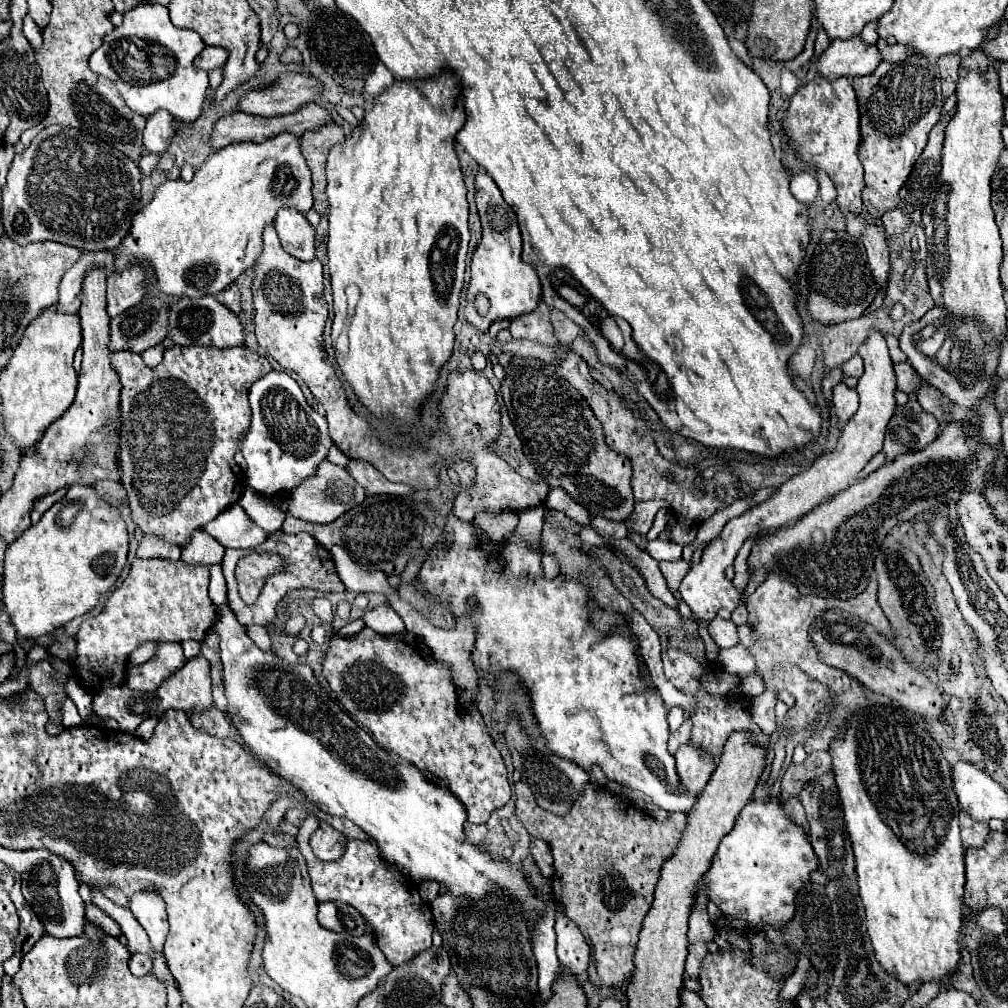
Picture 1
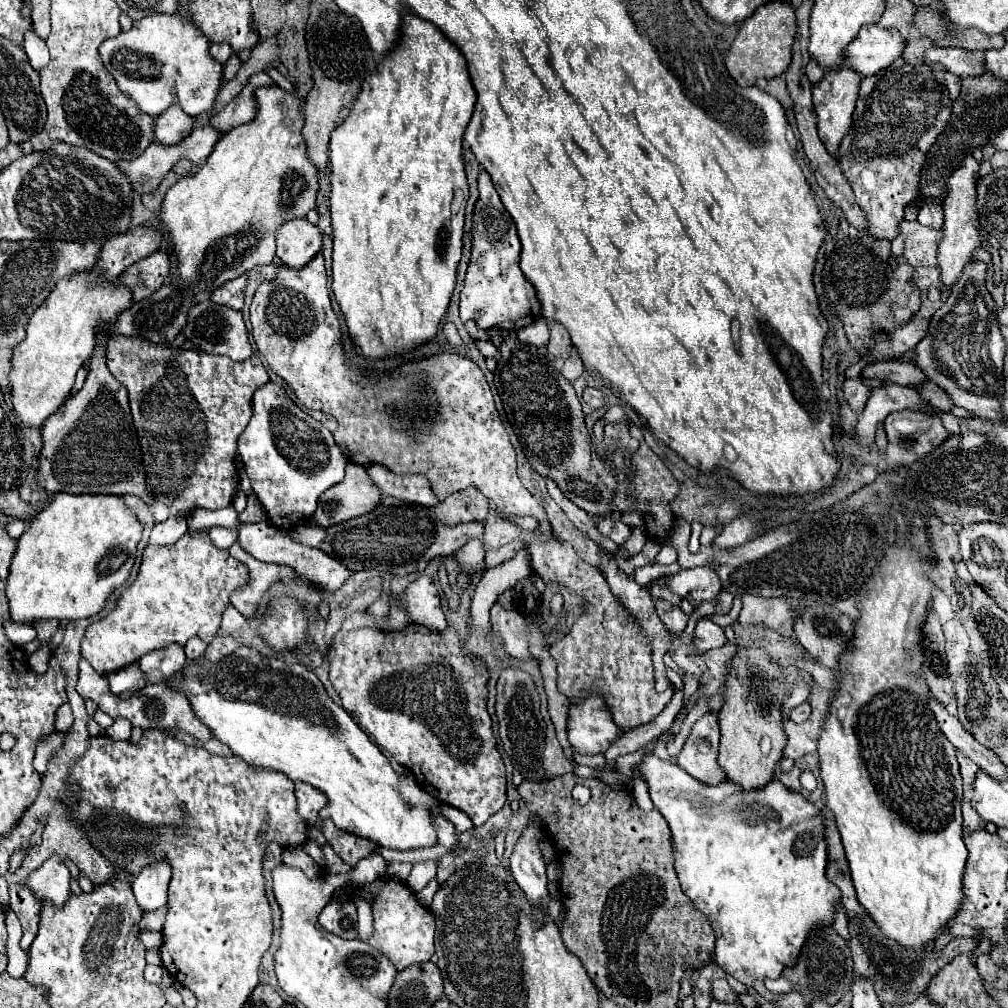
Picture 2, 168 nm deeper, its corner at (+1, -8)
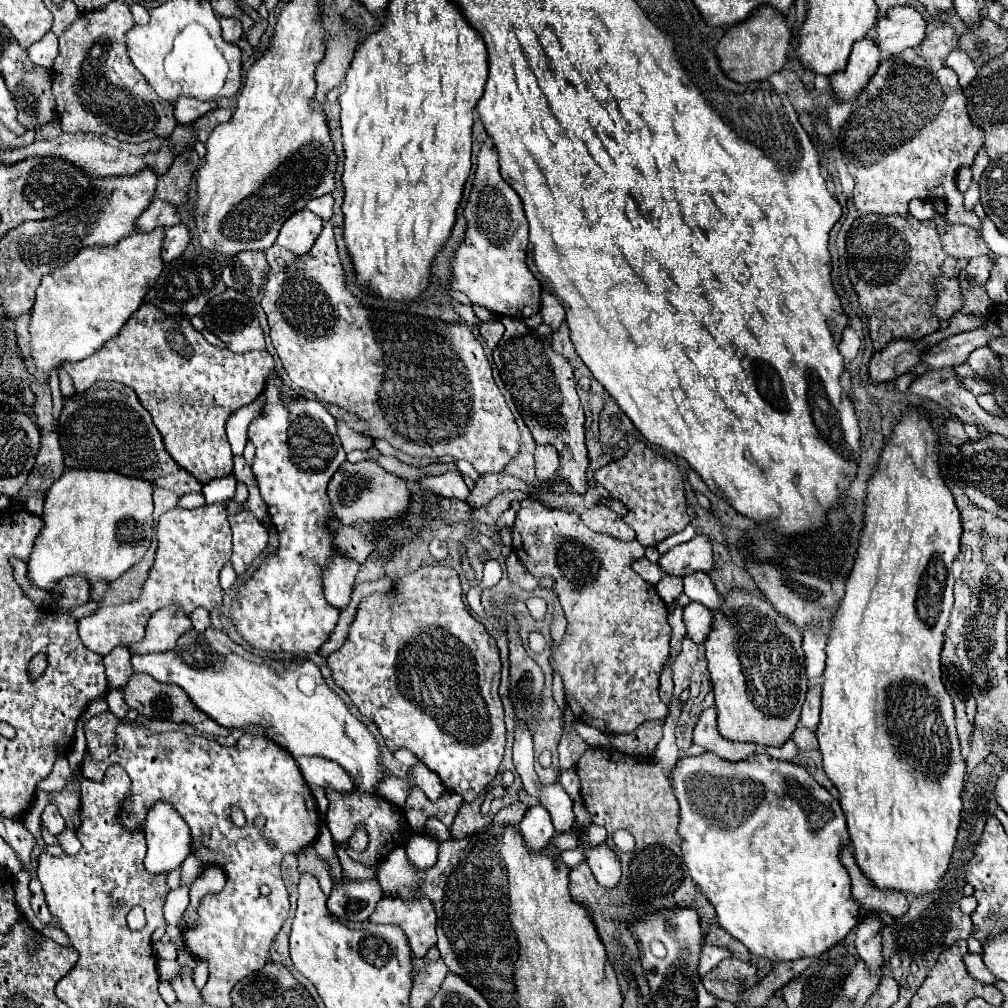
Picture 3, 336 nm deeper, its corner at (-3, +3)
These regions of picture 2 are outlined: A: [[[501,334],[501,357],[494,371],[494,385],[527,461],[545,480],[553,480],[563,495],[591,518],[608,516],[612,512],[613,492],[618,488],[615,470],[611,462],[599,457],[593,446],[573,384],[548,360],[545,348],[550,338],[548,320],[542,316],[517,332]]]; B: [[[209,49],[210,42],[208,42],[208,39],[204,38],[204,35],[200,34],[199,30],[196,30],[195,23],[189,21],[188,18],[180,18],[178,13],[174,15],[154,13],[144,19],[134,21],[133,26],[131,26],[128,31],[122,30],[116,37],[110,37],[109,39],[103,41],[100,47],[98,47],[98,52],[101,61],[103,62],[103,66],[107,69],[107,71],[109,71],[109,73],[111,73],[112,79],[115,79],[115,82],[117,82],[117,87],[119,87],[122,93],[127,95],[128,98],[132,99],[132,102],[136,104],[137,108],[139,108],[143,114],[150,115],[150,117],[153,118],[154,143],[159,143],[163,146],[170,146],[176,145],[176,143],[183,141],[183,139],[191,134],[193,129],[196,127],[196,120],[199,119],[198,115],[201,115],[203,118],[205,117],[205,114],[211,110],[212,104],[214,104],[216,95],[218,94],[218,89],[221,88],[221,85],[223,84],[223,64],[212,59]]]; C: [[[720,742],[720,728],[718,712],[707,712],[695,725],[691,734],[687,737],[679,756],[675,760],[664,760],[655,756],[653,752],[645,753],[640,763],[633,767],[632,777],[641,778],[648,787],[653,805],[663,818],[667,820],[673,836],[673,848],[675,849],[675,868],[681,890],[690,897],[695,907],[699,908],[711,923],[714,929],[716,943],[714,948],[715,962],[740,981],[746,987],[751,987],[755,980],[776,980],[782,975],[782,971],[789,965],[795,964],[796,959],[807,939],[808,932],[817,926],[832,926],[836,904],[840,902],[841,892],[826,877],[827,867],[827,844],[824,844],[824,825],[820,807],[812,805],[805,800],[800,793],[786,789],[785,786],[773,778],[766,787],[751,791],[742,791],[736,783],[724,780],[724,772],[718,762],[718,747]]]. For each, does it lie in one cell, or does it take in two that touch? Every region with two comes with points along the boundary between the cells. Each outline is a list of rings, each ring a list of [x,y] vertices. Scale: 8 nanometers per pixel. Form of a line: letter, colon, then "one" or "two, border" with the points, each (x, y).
A: two, border (516, 332), (516, 337), (521, 342), (534, 347), (544, 347)
B: two, border (153, 118), (171, 105), (177, 105), (196, 119)
C: two, border (674, 761), (705, 784), (716, 784), (724, 780)

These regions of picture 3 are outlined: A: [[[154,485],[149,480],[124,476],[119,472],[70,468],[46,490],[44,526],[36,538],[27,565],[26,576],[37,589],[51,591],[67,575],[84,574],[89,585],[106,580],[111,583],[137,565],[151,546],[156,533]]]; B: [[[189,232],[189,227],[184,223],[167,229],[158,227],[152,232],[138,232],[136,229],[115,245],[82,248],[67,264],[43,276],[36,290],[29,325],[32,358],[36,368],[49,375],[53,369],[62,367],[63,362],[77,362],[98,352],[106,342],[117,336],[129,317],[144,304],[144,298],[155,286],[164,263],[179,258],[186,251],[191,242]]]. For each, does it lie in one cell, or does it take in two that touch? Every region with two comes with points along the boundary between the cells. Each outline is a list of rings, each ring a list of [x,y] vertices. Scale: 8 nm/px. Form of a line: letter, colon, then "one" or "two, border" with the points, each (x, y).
A: one
B: two, border (166, 229), (161, 249), (161, 256), (164, 262)

